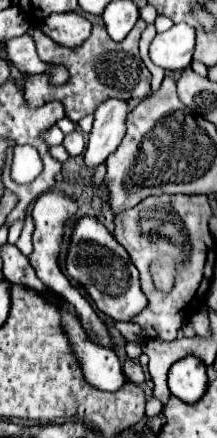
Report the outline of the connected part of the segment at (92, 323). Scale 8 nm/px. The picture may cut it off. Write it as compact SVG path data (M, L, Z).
M59 190L45 192L45 194L41 194L41 196L35 200L33 212L31 212L31 216L33 216L33 220L35 220L33 254L29 256L29 262L31 262L31 266L35 268L39 280L41 280L47 288L51 288L55 294L63 296L63 298L77 310L77 314L79 314L81 320L85 322L85 326L87 326L89 330L93 330L93 332L99 336L99 344L113 348L111 338L109 338L109 332L107 332L107 326L97 318L97 314L93 312L89 300L87 300L75 286L71 286L71 282L67 280L67 276L65 276L65 274L59 270L59 266L57 266L57 256L59 256L59 246L61 246L63 230L65 230L65 224L69 222L69 218L75 214L75 210L77 210L75 200L67 198L67 196L65 196L63 192L59 192Z

